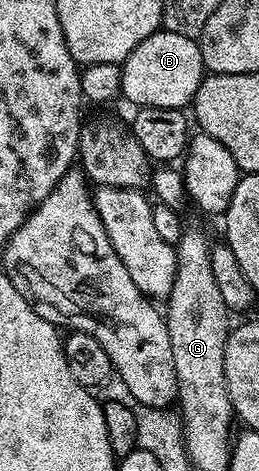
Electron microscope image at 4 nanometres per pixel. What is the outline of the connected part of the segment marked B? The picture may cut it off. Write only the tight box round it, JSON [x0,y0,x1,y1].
[121,29,205,108]

